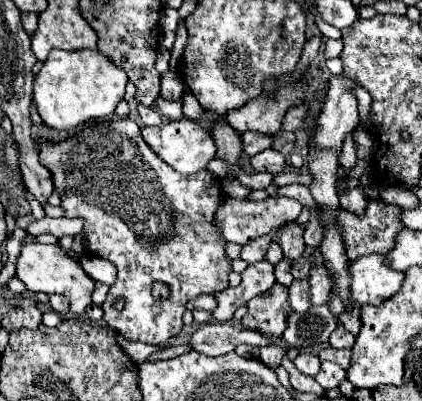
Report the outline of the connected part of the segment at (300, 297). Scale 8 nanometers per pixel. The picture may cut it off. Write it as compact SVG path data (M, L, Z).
M299 279L289 287L289 305L293 311L305 311L309 307L309 281Z

